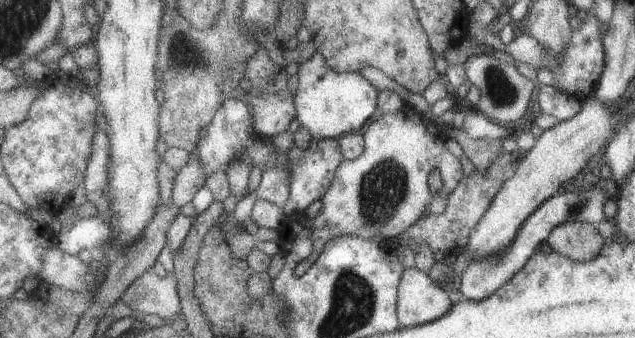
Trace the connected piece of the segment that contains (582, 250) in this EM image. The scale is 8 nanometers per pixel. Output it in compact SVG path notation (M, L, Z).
M584 222L559 224L546 239L551 251L573 262L589 262L597 258L604 241L595 225Z

